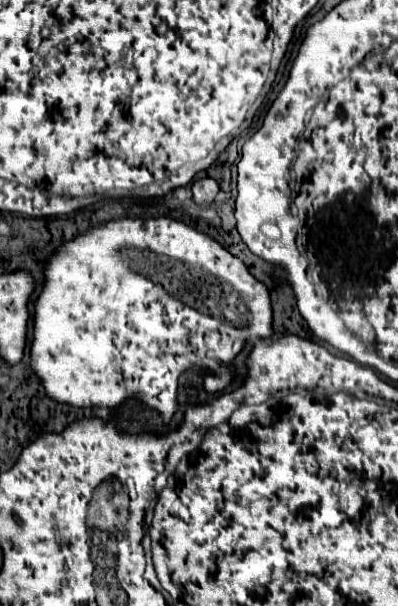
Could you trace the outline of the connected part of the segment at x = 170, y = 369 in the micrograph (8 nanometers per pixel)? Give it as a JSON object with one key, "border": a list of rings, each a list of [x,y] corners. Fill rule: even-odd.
{"border":[[[157,218],[157,220],[117,220],[117,222],[107,222],[103,226],[93,228],[91,232],[63,244],[51,258],[45,270],[45,288],[41,296],[35,302],[35,330],[33,330],[33,344],[31,344],[31,364],[37,376],[41,378],[47,396],[51,396],[57,402],[67,402],[71,406],[119,406],[127,398],[137,398],[143,402],[147,408],[157,410],[163,414],[165,422],[173,416],[177,410],[177,389],[179,374],[187,368],[199,368],[205,360],[215,360],[222,364],[221,372],[209,373],[204,376],[201,389],[208,394],[221,393],[231,382],[235,370],[229,366],[231,360],[241,352],[243,344],[251,336],[261,336],[269,338],[271,336],[271,300],[269,300],[269,290],[253,278],[253,274],[247,270],[243,260],[227,252],[221,244],[211,240],[209,236],[193,230],[191,226],[169,220],[169,218]]]}

